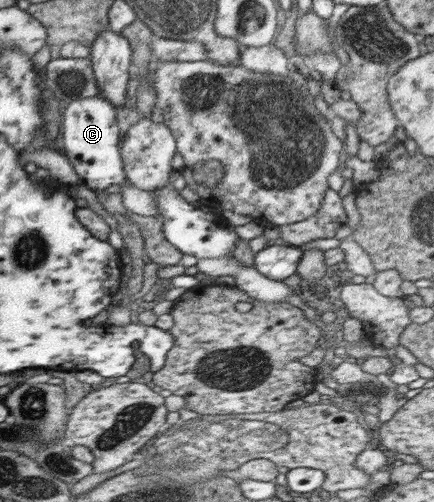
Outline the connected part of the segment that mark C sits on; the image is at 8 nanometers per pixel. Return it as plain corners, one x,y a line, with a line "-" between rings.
101,95
69,102
63,113
59,144
72,163
80,183
94,192
120,193
134,187
125,174
121,157
118,110

